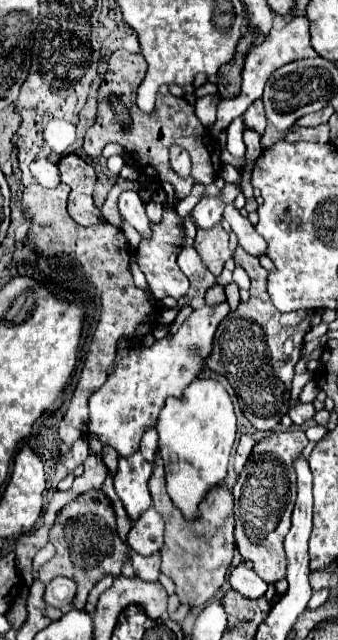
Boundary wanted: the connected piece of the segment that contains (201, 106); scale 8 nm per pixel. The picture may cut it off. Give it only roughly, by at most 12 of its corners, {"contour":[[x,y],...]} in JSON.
{"contour":[[220,93],[196,99],[196,115],[204,127],[216,121]]}

